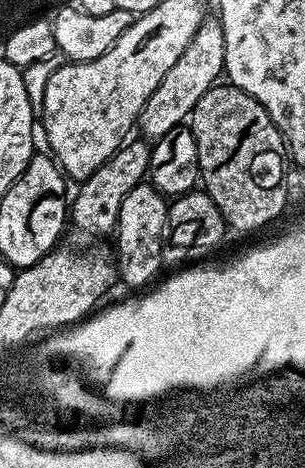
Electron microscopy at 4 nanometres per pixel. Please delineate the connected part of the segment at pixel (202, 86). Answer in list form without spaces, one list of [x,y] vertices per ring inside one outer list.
[[[222,35],[203,36],[191,38],[176,65],[166,72],[160,86],[153,91],[138,117],[138,132],[162,139],[167,133],[182,126],[190,118],[193,107],[197,107],[197,99],[201,99],[201,95],[205,95],[205,91],[209,91],[224,76],[225,39]]]

